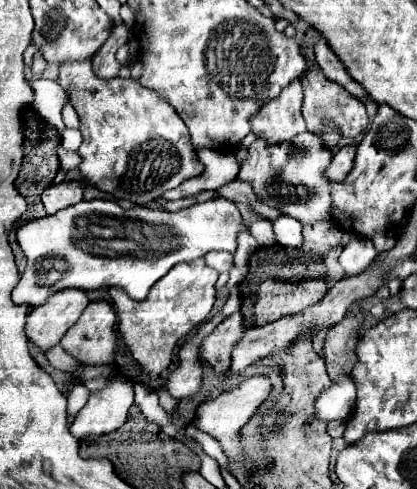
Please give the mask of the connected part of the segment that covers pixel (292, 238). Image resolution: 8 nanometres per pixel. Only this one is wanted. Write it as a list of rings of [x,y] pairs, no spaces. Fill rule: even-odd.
[[[280,216],[272,222],[276,244],[280,246],[302,246],[302,224],[290,216]]]

